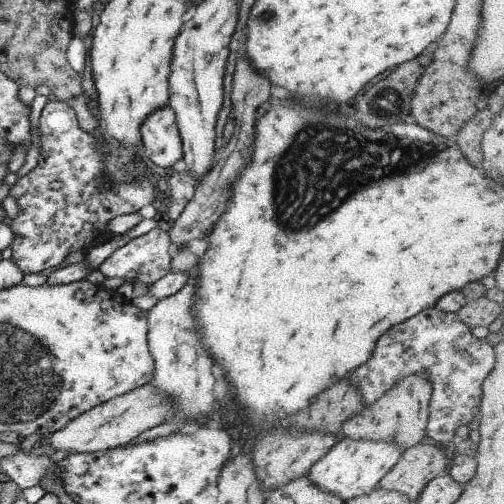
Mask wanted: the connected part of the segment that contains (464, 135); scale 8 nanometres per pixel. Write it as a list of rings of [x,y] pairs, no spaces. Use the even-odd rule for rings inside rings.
[[[487,107],[479,110],[461,125],[453,138],[463,158],[473,166],[477,166],[481,162],[482,134],[489,128],[492,117],[493,114]]]

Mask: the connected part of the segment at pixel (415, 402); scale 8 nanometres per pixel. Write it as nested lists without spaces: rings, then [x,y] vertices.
[[[407,374],[385,390],[373,404],[365,405],[361,410],[343,422],[343,436],[356,440],[381,440],[397,442],[403,449],[419,445],[426,440],[428,422],[428,402],[432,393],[427,374]]]

